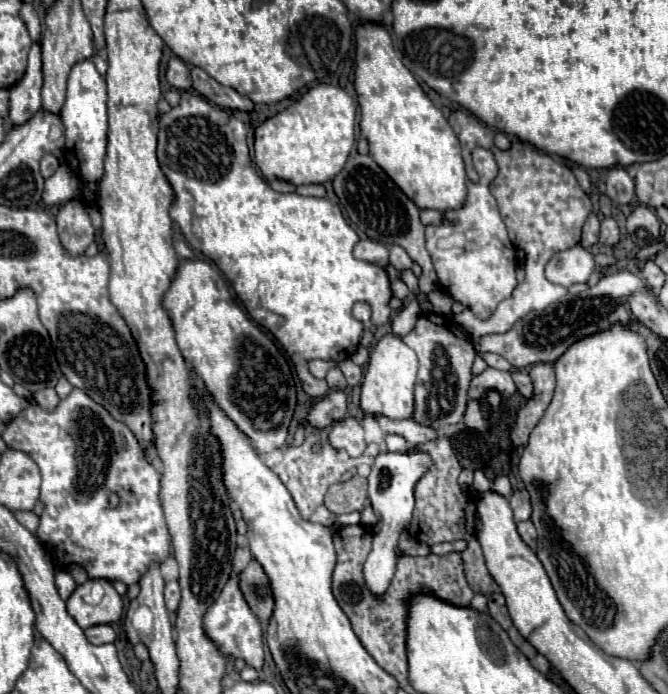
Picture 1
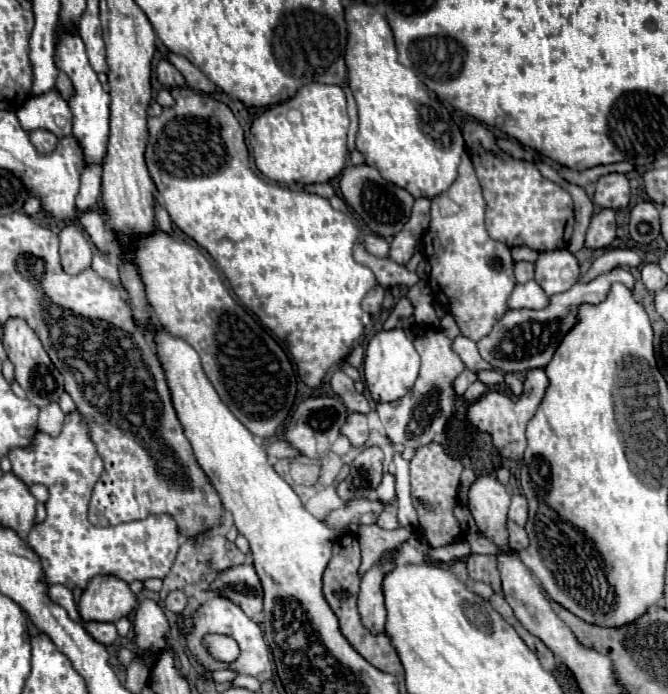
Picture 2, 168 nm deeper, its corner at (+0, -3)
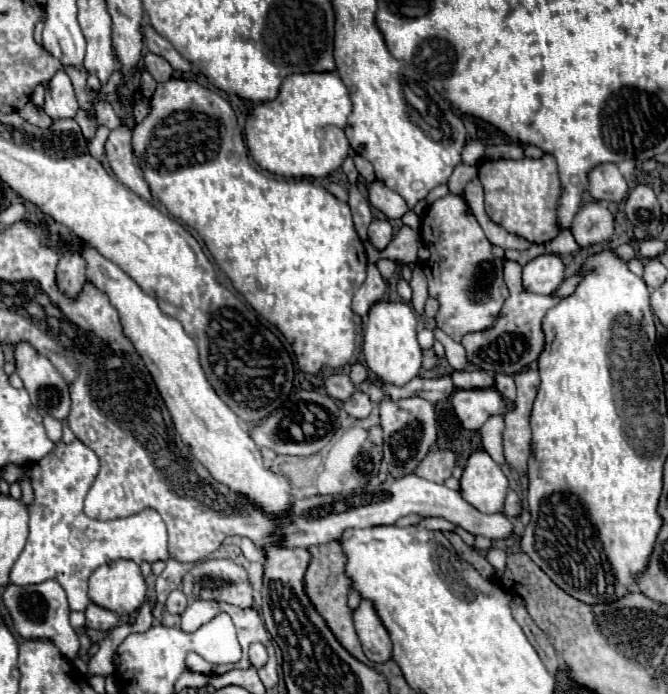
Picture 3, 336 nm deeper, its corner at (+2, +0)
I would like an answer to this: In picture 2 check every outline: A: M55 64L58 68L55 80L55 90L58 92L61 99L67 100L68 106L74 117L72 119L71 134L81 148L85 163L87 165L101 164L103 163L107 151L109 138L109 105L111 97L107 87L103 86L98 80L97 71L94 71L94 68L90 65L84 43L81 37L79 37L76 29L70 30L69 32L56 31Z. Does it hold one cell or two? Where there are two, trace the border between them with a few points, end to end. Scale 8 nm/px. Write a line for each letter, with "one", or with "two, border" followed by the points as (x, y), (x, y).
A: two, border (58, 69), (71, 82), (73, 93), (69, 100)

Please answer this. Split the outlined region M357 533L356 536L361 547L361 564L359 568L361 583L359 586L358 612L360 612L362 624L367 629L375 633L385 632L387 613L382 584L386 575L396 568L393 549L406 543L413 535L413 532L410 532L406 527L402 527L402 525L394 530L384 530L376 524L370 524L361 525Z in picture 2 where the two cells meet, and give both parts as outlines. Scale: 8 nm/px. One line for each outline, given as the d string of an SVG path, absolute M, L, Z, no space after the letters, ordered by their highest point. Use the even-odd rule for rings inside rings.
M376 524L361 525L357 533L361 547L359 576L364 576L364 573L382 556L384 550L402 546L413 535L413 532L402 525L394 530L384 530Z
M393 549L384 550L382 556L361 576L358 612L362 624L372 632L385 632L387 613L382 584L390 571L396 568Z

